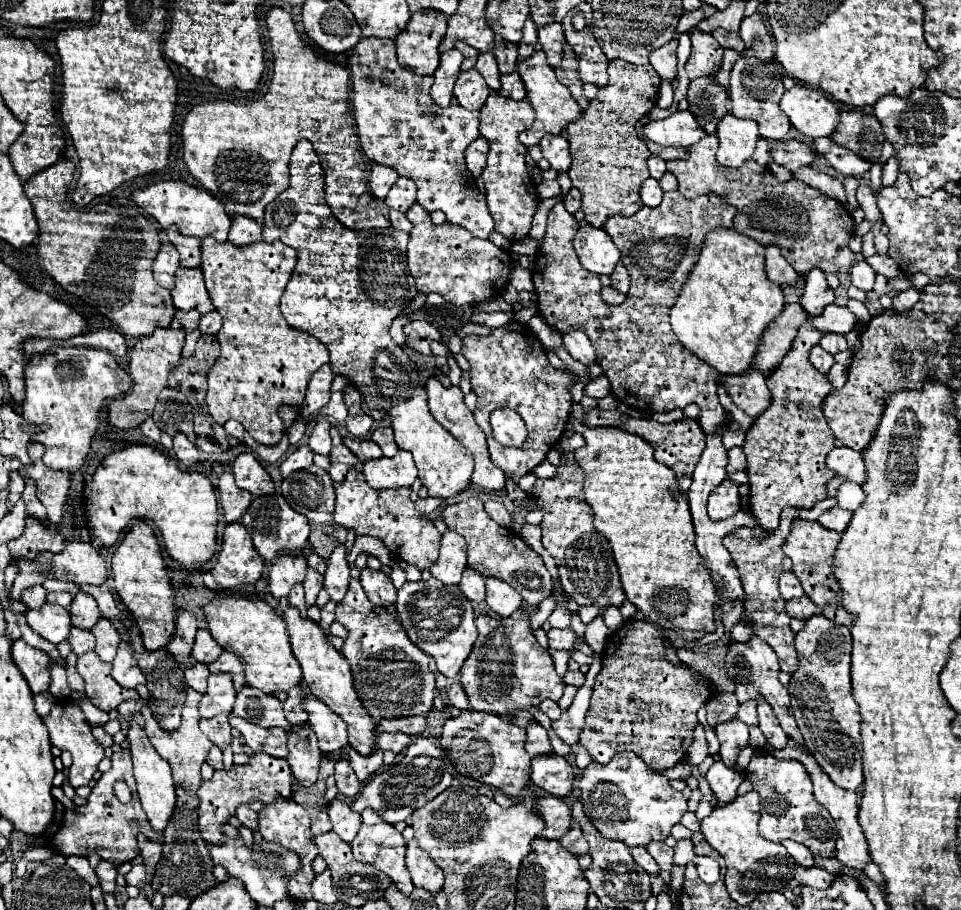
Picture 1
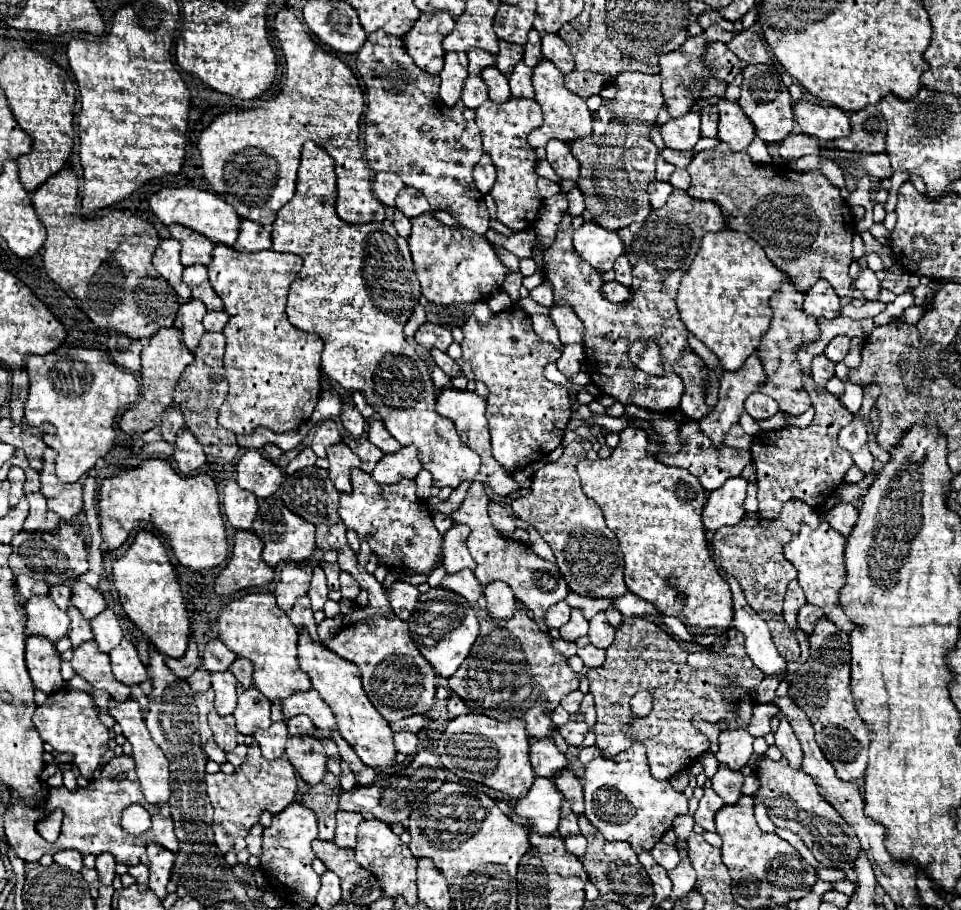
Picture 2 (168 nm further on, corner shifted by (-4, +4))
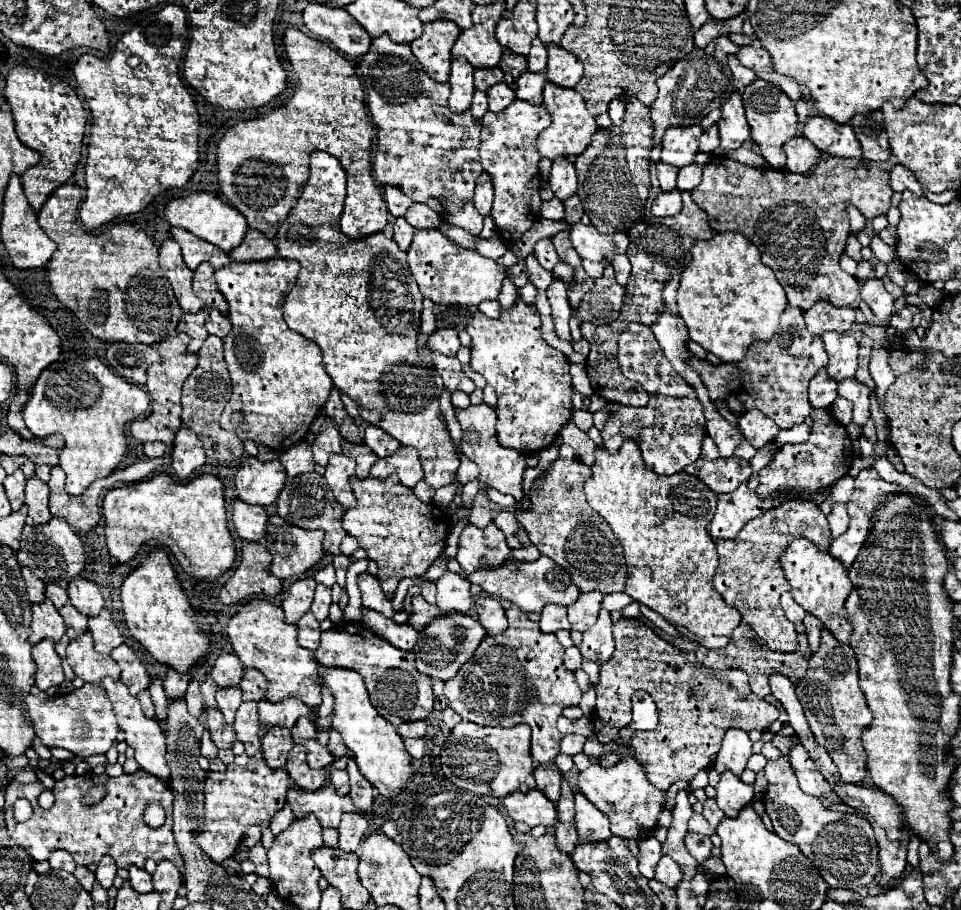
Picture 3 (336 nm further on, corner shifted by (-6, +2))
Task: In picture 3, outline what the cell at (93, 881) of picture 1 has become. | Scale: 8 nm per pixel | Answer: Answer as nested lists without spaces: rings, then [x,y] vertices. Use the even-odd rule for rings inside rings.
[[[56,850],[56,852],[52,852],[52,856],[48,858],[48,862],[50,862],[50,868],[52,868],[52,870],[74,872],[74,868],[76,868],[74,860],[72,860],[70,854],[66,854],[64,850]]]

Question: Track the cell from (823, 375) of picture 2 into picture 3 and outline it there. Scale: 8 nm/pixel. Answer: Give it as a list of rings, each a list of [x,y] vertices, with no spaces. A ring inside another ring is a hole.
[[[820,370],[812,382],[810,382],[810,404],[812,408],[830,408],[830,404],[838,398],[836,394],[836,382],[826,374],[826,370]]]

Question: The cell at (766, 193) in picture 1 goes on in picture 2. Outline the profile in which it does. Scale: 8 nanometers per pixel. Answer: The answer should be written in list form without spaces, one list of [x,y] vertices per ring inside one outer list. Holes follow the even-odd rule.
[[[718,142],[712,150],[694,154],[686,170],[692,176],[688,194],[698,200],[718,202],[726,224],[756,240],[764,248],[766,256],[792,278],[800,292],[806,292],[816,280],[826,278],[840,298],[848,296],[852,288],[848,266],[852,262],[854,220],[848,202],[840,196],[840,190],[832,186],[820,172],[804,172],[796,176],[780,164],[754,164],[746,152],[732,152],[724,142]]]

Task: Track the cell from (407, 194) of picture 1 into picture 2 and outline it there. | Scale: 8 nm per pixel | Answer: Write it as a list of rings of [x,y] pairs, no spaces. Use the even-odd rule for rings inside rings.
[[[404,186],[400,192],[398,192],[398,198],[396,198],[396,208],[406,214],[408,218],[414,218],[414,216],[420,216],[424,212],[432,212],[428,200],[424,198],[422,192],[418,192],[416,188],[410,188],[410,186]]]

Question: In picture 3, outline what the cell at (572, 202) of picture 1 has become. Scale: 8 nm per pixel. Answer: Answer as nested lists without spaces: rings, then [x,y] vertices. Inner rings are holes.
[[[570,196],[568,200],[564,200],[564,210],[566,210],[566,222],[568,222],[568,224],[580,222],[580,218],[582,218],[582,214],[584,214],[578,196]]]

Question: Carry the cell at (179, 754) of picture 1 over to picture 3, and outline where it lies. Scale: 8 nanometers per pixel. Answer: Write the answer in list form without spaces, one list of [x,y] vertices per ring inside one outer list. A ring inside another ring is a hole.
[[[204,732],[204,736],[202,736],[200,752],[202,752],[202,756],[204,756],[204,758],[216,758],[216,754],[218,754],[218,748],[216,748],[216,746],[214,746],[214,742],[210,740],[210,734],[208,734],[208,732]]]

